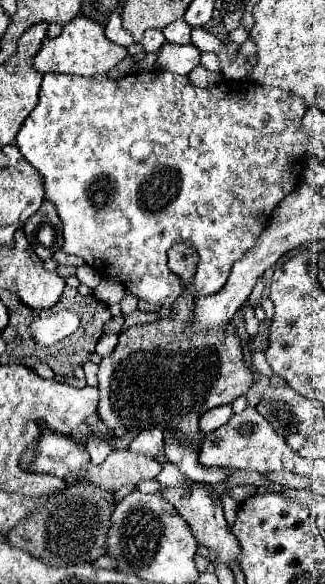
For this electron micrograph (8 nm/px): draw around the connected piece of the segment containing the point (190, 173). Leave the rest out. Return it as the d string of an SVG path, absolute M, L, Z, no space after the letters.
M154 70L154 72L138 72L128 74L118 80L107 78L104 74L94 76L80 76L80 74L42 74L42 86L40 86L40 100L36 108L28 114L24 120L16 144L22 152L22 156L40 172L44 178L46 188L46 200L52 202L58 210L58 216L64 224L64 246L62 250L66 254L80 256L86 264L94 266L100 274L110 272L112 278L120 280L138 300L146 302L160 302L166 306L172 306L182 294L186 294L186 286L180 282L180 278L168 268L166 264L166 252L176 242L188 242L198 252L198 266L194 280L190 282L190 294L194 298L210 296L226 284L230 270L234 262L238 262L250 248L256 246L258 236L266 228L272 210L284 200L300 182L300 158L304 156L304 128L302 118L306 114L306 104L302 98L284 92L280 88L260 86L256 82L238 80L238 82L222 82L212 84L208 88L194 86L188 76Z

